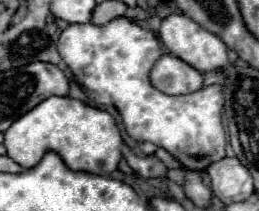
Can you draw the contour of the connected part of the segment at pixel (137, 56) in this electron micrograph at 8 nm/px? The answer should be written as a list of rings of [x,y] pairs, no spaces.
[[[116,17],[108,21],[106,25],[94,25],[94,23],[74,23],[68,25],[58,39],[58,53],[66,61],[68,69],[76,77],[76,81],[84,87],[90,101],[96,105],[114,105],[126,125],[126,131],[136,141],[150,141],[166,151],[170,151],[184,167],[188,169],[206,169],[212,163],[212,147],[214,147],[214,161],[220,161],[226,157],[226,131],[222,127],[222,87],[210,85],[204,87],[200,93],[188,93],[188,95],[166,95],[152,87],[150,83],[150,69],[152,65],[162,57],[160,43],[156,35],[148,29],[142,29],[136,21],[130,21],[128,17]]]

